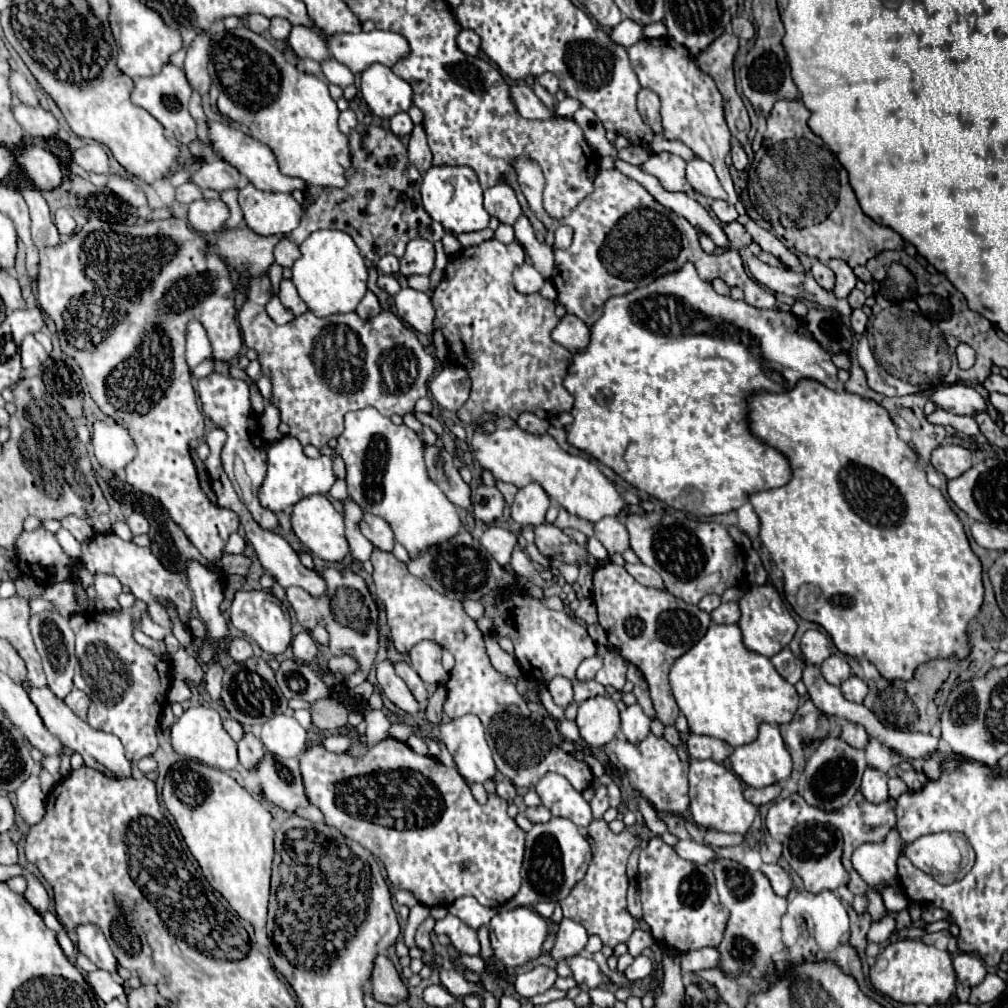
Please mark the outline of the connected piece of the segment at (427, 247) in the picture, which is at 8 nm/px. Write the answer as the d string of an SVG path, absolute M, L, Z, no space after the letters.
M412 239L406 247L406 253L400 259L400 273L410 275L430 275L434 267L434 245L426 239Z

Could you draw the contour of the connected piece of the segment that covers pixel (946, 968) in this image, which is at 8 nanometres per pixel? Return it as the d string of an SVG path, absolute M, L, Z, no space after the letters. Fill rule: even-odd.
M900 939L890 943L870 967L872 985L900 1003L926 1003L944 1005L956 987L956 973L948 951L940 951L934 945L926 945L916 939Z

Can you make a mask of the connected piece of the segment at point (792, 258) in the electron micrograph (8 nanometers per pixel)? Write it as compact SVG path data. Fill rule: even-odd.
M748 221L746 223L746 229L748 233L752 235L752 241L756 241L764 251L772 253L774 257L778 257L786 267L800 267L800 259L772 233L772 231L766 231L762 229L760 225L756 225L754 221Z

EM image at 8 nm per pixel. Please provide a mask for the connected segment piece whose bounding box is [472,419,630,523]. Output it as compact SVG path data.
M498 419L494 433L482 433L476 427L472 437L474 457L482 469L492 471L492 475L504 483L516 487L526 487L528 483L540 483L552 501L564 507L568 513L586 519L590 523L602 517L628 517L630 509L620 491L606 479L606 475L588 459L570 455L558 447L550 435L526 435L512 419Z

